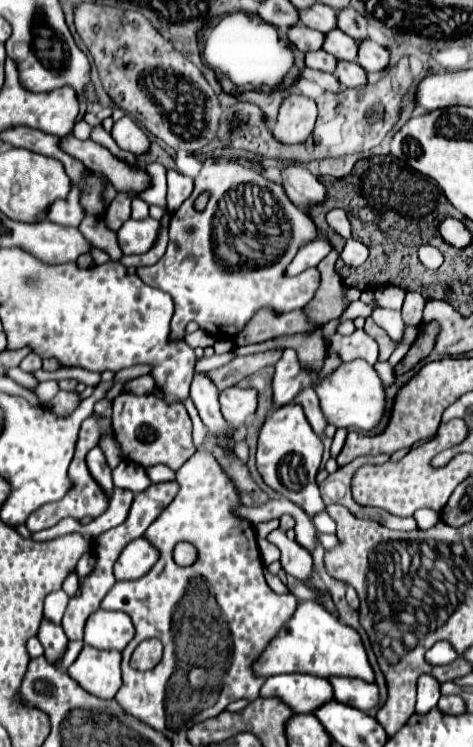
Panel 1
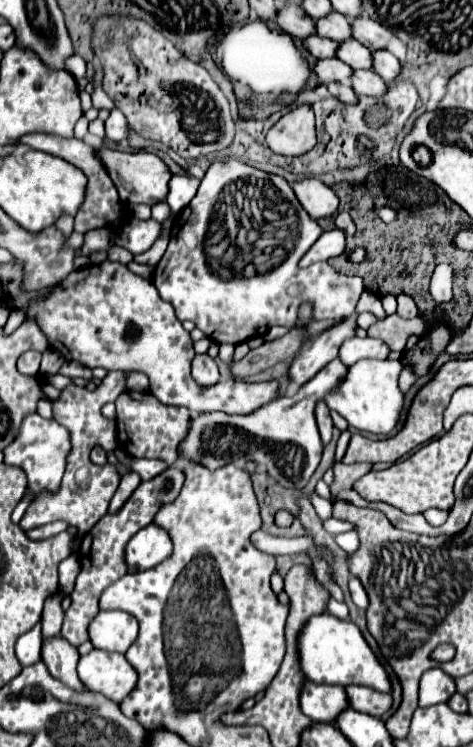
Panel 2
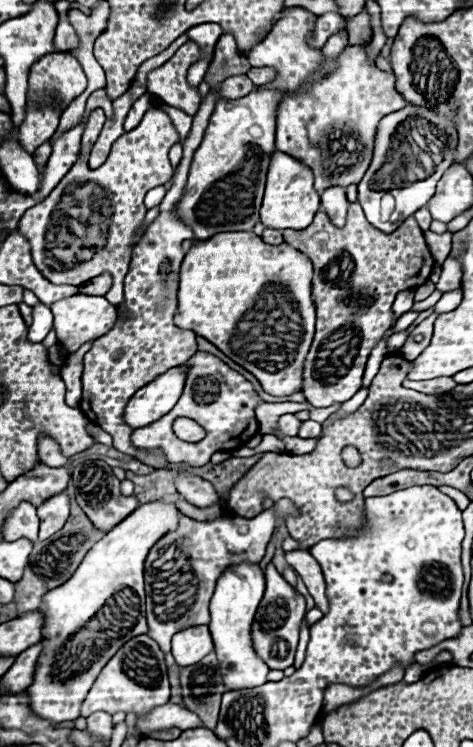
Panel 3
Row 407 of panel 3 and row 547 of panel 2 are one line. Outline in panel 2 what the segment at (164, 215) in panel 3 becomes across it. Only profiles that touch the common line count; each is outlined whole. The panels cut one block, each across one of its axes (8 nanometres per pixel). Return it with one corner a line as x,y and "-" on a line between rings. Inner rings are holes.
168,466
164,472
160,472
158,476
154,476
152,480
140,482
140,486
132,492
132,496
126,500
126,504
118,510
118,512
108,512
106,516
102,516
102,520
88,532
82,536
80,548
78,548
78,558
82,564
82,570
76,578
76,588
70,594
70,608
66,610
64,616
64,626
62,626
62,636
74,644
80,646
82,642
86,642
88,636
88,626
94,620
94,616
100,612
98,608
98,600
100,594
114,584
116,580
120,580
122,576
128,574
128,564
126,564
126,554
124,548
128,544
128,540
146,524
150,524
156,516
156,512
164,506
170,504
172,500
178,498
182,484
184,484
184,472
178,466

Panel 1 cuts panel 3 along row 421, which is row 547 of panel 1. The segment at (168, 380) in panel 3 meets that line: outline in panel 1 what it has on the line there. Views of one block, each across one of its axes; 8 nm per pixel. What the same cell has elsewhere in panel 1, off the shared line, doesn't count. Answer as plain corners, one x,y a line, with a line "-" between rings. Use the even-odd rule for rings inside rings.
144,536
134,540
134,544
128,544
118,562
114,564
114,576
116,580
136,580
144,576
158,560
158,548
150,544

